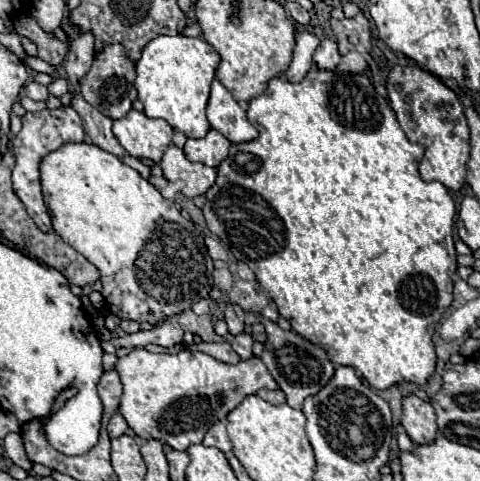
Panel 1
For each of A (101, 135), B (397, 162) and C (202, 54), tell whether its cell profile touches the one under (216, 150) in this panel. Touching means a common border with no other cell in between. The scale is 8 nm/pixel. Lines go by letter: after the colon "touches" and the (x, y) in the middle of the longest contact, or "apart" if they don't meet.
A: apart
B: touches (226, 157)
C: touches (200, 137)

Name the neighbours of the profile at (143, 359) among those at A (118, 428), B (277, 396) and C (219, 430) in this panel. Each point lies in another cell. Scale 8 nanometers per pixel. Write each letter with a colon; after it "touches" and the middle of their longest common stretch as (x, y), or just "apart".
A: touches (123, 418)
B: touches (267, 388)
C: touches (210, 427)

